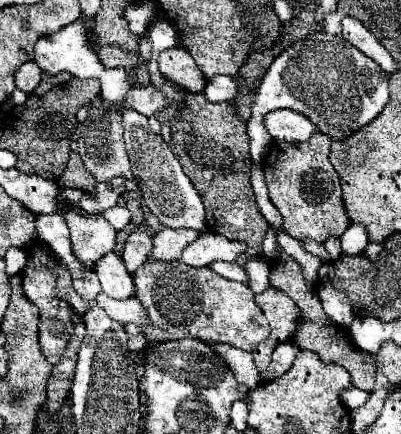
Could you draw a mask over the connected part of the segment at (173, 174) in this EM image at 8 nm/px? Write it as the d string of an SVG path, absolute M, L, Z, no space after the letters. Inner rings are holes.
M124 111L124 143L126 143L126 153L130 157L130 169L132 175L138 181L138 187L142 191L142 201L144 205L158 217L158 221L170 229L196 229L204 231L206 229L206 213L204 205L200 201L198 191L194 189L192 181L184 175L178 159L170 151L168 143L156 135L148 119L136 111Z

